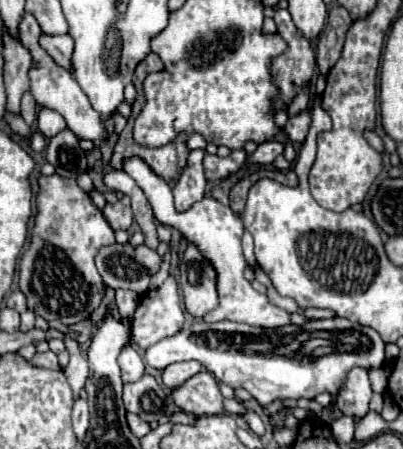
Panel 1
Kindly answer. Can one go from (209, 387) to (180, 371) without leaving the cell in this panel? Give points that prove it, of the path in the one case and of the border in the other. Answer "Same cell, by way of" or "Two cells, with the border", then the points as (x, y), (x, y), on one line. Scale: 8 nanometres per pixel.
Two cells, with the border (168, 391), (178, 388), (183, 382), (189, 380), (191, 376), (195, 376), (195, 374), (204, 371), (204, 369)

